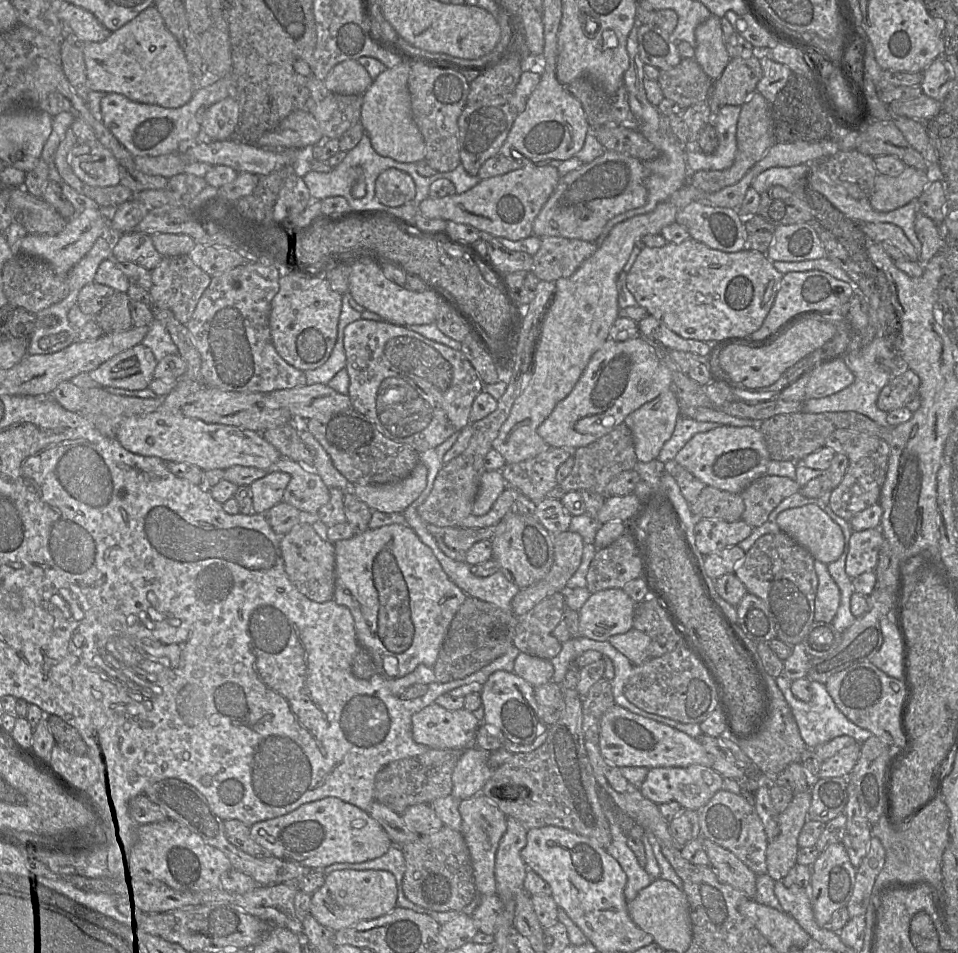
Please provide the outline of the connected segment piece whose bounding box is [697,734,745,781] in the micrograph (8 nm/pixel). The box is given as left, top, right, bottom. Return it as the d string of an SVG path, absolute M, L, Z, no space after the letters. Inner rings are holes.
M702 734L697 740L713 758L712 769L721 774L724 778L731 778L736 781L743 779L745 769L735 759L733 753L723 745L722 737L716 738Z

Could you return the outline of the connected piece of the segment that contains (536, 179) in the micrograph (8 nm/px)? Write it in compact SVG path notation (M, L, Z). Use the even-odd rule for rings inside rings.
M525 167L503 175L480 180L473 188L461 194L442 198L426 198L418 205L418 213L428 219L442 219L473 226L479 232L511 241L532 235L534 219L555 190L560 175L555 167Z

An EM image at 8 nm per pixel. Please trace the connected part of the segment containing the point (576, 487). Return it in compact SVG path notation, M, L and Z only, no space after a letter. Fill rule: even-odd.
M623 422L598 440L574 452L575 463L570 474L546 495L561 500L570 491L591 490L608 495L609 483L623 471L631 470L638 462L630 429Z

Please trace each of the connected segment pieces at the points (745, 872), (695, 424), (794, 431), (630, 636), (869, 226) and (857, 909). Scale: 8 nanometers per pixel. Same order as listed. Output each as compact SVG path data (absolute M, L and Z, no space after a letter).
M701 836L702 844L720 882L743 892L748 899L756 893L756 877L731 851Z
M680 416L676 422L671 438L664 443L657 459L662 463L674 459L677 453L695 434L715 429L720 425L715 422L702 422Z
M796 412L779 414L759 422L771 460L800 462L807 455L825 447L826 438L838 429L846 429L861 434L876 436L887 443L891 439L893 428L883 427L867 416L854 412Z
M632 627L628 632L611 636L607 641L626 656L634 666L638 666L650 659L648 646L652 640L644 632Z
M856 222L859 224L862 232L871 241L878 243L889 242L901 249L906 256L913 261L919 261L919 254L916 252L910 240L906 237L903 230L892 224L886 222Z
M872 837L868 852L856 869L853 892L846 906L850 918L865 916L874 883L885 864L885 860L885 848L878 838Z

